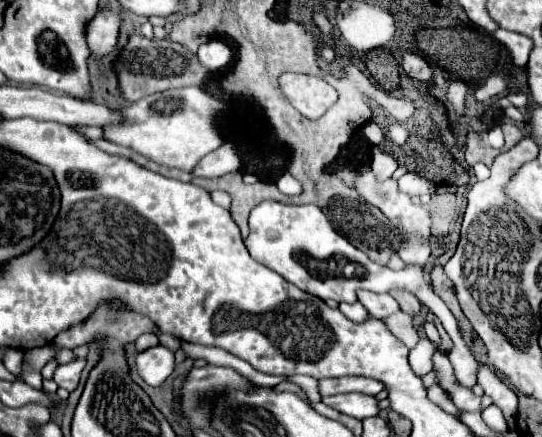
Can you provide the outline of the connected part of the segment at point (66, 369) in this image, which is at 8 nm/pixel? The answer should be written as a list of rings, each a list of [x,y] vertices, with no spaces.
[[[78,346],[74,348],[74,354],[76,358],[68,364],[58,364],[58,368],[54,370],[54,376],[52,380],[60,386],[60,388],[66,388],[68,392],[72,392],[76,386],[78,386],[78,380],[80,380],[80,372],[84,368],[84,362],[86,362],[86,354],[88,354],[88,346]]]

